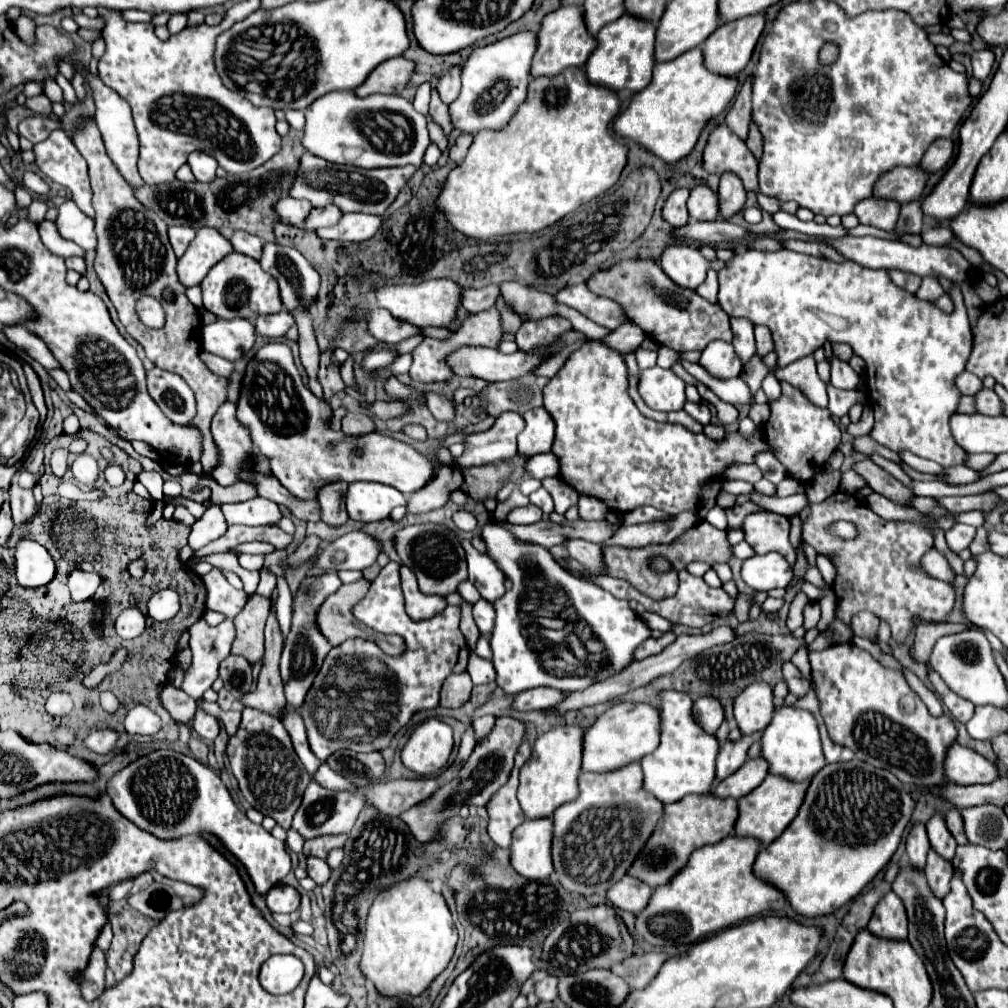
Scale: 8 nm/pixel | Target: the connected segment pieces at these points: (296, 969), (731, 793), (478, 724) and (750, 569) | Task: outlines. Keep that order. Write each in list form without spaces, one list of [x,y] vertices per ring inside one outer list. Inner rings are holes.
[[[274,955],[260,969],[259,981],[274,995],[292,991],[304,975],[304,965],[294,955]]]
[[[762,757],[748,759],[736,773],[732,773],[724,781],[720,781],[716,787],[712,787],[710,793],[720,799],[726,799],[726,797],[740,799],[748,795],[750,791],[754,791],[764,781],[766,775],[768,775],[768,763],[764,763]]]
[[[484,715],[484,717],[478,717],[472,721],[472,727],[476,731],[476,739],[482,739],[486,736],[486,733],[492,729],[492,723],[494,723],[494,717],[492,715]]]
[[[776,553],[754,555],[742,563],[742,579],[754,591],[770,591],[774,587],[786,587],[792,579],[792,567]]]

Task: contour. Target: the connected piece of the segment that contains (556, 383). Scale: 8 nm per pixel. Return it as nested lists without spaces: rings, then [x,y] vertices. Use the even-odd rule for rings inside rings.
[[[600,339],[586,341],[582,347],[570,353],[562,369],[544,387],[544,407],[556,421],[556,439],[552,451],[560,457],[560,475],[580,493],[594,495],[610,509],[624,513],[642,505],[652,505],[670,515],[686,509],[698,509],[700,485],[706,479],[718,475],[730,463],[752,463],[756,453],[770,451],[762,433],[756,433],[750,439],[734,433],[724,437],[724,443],[712,443],[702,433],[692,433],[680,425],[646,419],[628,395],[628,367],[624,355]]]

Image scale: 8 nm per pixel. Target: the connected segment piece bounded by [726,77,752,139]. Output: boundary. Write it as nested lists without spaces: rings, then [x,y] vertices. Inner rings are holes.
[[[748,77],[744,81],[744,85],[740,87],[738,95],[734,97],[734,103],[726,115],[726,125],[736,131],[736,135],[740,135],[742,139],[746,139],[748,135],[748,123],[750,123],[750,97],[752,97],[752,77]]]

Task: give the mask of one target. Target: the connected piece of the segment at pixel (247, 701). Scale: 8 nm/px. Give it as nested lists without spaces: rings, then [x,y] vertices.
[[[272,605],[272,609],[270,609],[264,635],[266,635],[266,655],[262,659],[262,671],[258,677],[256,691],[244,694],[240,701],[246,707],[266,711],[280,719],[280,715],[286,707],[282,679],[280,679],[280,671],[278,671],[278,661],[280,661],[284,639],[282,639],[282,631],[280,631],[280,625],[276,619],[276,605]]]

